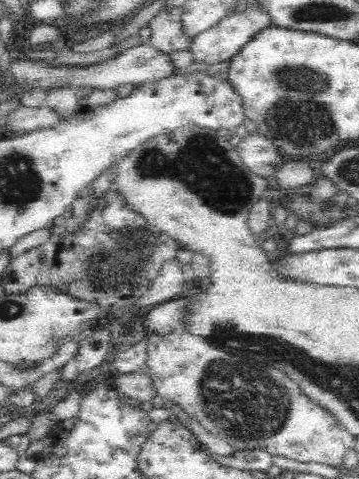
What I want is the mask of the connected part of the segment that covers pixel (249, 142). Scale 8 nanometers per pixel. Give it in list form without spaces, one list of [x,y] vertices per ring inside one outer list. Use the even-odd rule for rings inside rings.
[[[251,132],[247,137],[242,138],[236,149],[253,173],[261,177],[269,177],[278,170],[278,150],[265,136]]]

